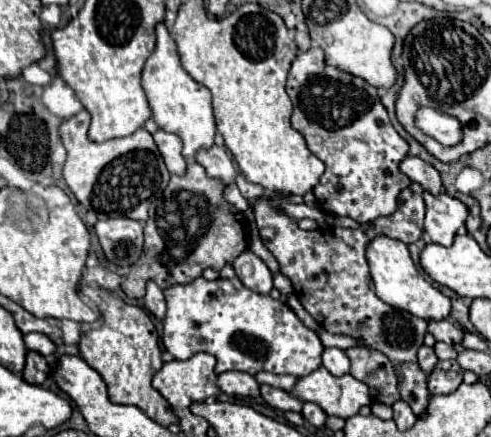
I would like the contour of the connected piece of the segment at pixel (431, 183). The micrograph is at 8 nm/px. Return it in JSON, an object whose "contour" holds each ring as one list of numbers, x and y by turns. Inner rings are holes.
{"contour":[[407,156,403,162,401,162,401,172,405,172,413,182,421,184,423,190,431,192,431,194,439,194,443,190,443,184,441,184,441,178,439,178,439,172,423,162,421,158,415,158,415,156]]}

